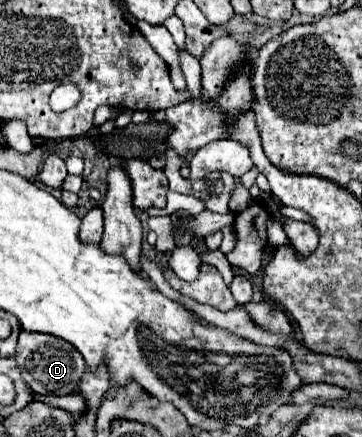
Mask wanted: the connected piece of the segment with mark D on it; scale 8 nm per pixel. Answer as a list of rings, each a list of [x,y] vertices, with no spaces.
[[[19,333],[17,343],[17,365],[21,369],[27,385],[39,395],[69,395],[79,391],[81,375],[85,373],[85,361],[81,353],[59,337],[43,335],[43,333]]]

